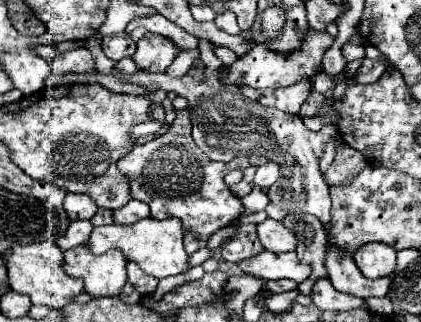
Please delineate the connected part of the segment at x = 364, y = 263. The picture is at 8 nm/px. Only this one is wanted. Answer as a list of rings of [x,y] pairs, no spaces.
[[[383,243],[361,245],[353,257],[361,273],[369,279],[391,277],[397,273],[397,261],[395,261],[397,251],[391,249],[389,245],[383,245]]]

